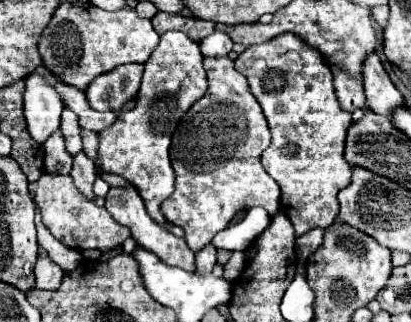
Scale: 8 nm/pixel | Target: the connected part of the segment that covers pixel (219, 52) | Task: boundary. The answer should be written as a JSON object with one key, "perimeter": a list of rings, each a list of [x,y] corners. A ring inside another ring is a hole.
{"perimeter":[[[213,32],[199,44],[203,56],[227,56],[231,52],[231,46],[233,42],[225,32]]]}

